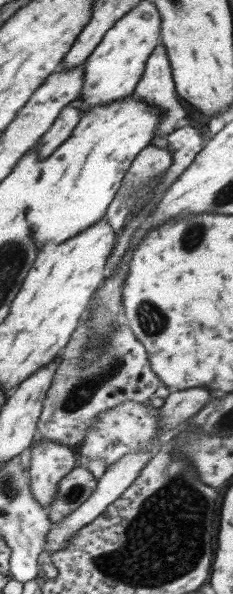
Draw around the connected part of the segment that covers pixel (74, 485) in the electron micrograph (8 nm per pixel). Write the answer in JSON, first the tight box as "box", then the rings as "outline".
{"box":[49,466,98,523],"outline":[[[86,466],[75,467],[59,484],[56,502],[49,509],[53,523],[63,521],[79,509],[94,493],[98,481]]]}

